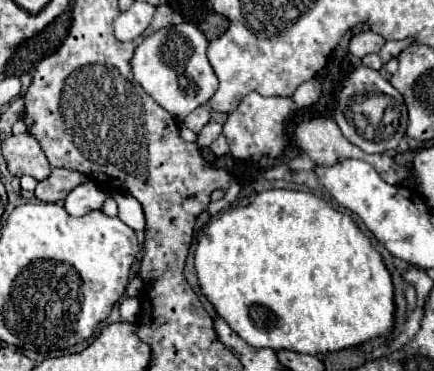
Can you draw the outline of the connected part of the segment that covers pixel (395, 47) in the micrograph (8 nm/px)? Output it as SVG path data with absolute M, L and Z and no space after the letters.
M400 40L400 42L386 42L384 44L384 48L378 52L380 54L380 58L382 58L382 62L386 64L386 62L390 62L392 58L398 58L398 54L406 48L406 46L410 46L412 42L410 40Z

